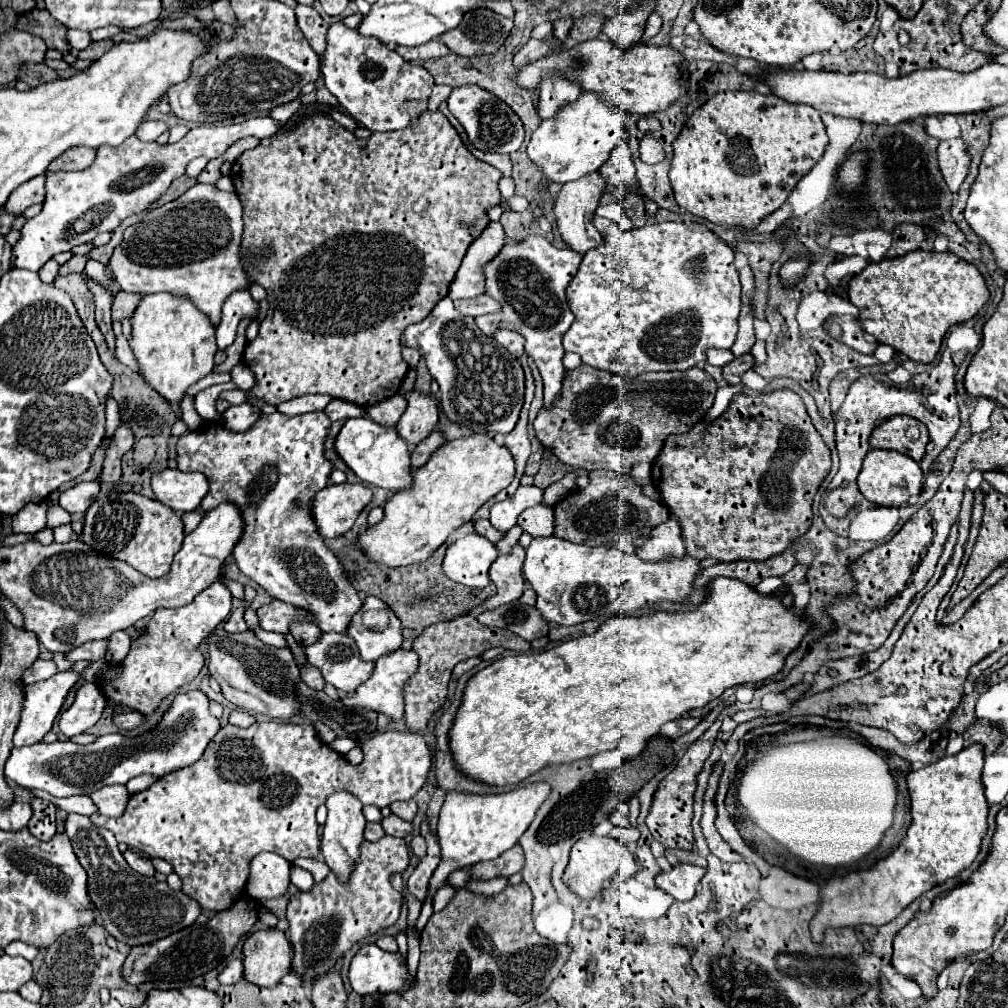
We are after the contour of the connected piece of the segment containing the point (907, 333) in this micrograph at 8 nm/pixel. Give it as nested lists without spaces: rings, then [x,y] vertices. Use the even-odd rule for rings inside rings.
[[[915,250],[899,258],[871,262],[859,276],[855,276],[849,282],[849,300],[859,308],[859,322],[863,330],[875,336],[879,344],[887,344],[921,364],[931,364],[941,348],[945,332],[951,326],[973,318],[987,302],[987,298],[989,290],[979,270],[951,252],[939,254],[939,252]]]

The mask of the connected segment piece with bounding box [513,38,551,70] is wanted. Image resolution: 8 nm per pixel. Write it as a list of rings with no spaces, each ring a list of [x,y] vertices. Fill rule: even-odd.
[[[531,38],[523,48],[519,48],[513,56],[513,66],[517,70],[525,68],[529,62],[535,62],[543,56],[547,56],[551,52],[551,44],[547,44],[547,40],[535,40]]]

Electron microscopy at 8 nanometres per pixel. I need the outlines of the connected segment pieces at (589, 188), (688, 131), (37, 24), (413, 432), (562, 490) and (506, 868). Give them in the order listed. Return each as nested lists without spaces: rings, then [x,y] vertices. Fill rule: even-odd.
[[[593,172],[591,176],[585,176],[583,180],[575,180],[575,182],[567,182],[561,186],[557,200],[555,200],[555,220],[557,220],[557,228],[561,232],[561,238],[569,244],[569,248],[573,248],[575,252],[585,254],[591,248],[597,248],[603,242],[603,236],[597,232],[597,228],[591,224],[591,216],[595,214],[595,208],[599,204],[599,198],[603,194],[603,190],[607,188],[607,180],[599,174]]]
[[[719,92],[691,114],[673,142],[669,180],[677,204],[687,212],[723,226],[755,226],[787,200],[795,184],[823,156],[827,144],[829,138],[815,108],[805,104],[787,104],[771,94]]]
[[[35,8],[35,10],[31,10],[23,16],[17,16],[15,28],[43,38],[47,48],[55,48],[61,54],[71,52],[71,44],[67,40],[67,30],[69,28],[65,24],[59,24],[59,20],[55,20],[47,10]]]
[[[409,390],[405,394],[405,400],[407,400],[407,408],[397,424],[397,432],[405,442],[419,444],[423,438],[427,438],[433,432],[437,424],[439,418],[437,400],[417,390]]]
[[[567,474],[563,480],[551,484],[549,488],[545,488],[545,492],[543,492],[543,500],[541,500],[541,502],[553,508],[559,500],[563,500],[569,492],[575,490],[575,478],[577,478],[575,474]]]
[[[515,844],[511,850],[503,852],[499,858],[489,862],[479,862],[473,868],[473,876],[479,880],[491,880],[497,876],[513,876],[523,870],[523,850]]]

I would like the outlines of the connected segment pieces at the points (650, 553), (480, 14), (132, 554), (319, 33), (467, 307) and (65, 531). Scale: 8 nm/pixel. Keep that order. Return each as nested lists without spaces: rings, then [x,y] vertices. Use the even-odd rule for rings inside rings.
[[[669,518],[663,526],[657,526],[651,530],[647,542],[635,550],[643,560],[655,562],[657,558],[669,558],[669,556],[685,556],[685,546],[681,538],[679,524]]]
[[[473,10],[455,30],[439,36],[439,40],[459,56],[495,54],[507,40],[513,20],[507,20],[493,10]]]
[[[111,492],[105,498],[97,498],[85,512],[85,528],[83,528],[81,540],[103,556],[111,556],[115,560],[123,560],[131,564],[135,570],[139,570],[149,578],[163,578],[171,570],[173,556],[179,552],[183,544],[183,536],[185,536],[183,522],[175,512],[171,512],[171,508],[165,508],[157,500],[151,500],[135,492]]]
[[[297,4],[295,8],[295,16],[297,16],[297,24],[301,28],[301,32],[305,34],[305,38],[309,40],[311,48],[323,56],[325,52],[325,32],[327,32],[327,22],[321,18],[321,14],[315,8]]]
[[[481,294],[481,296],[469,298],[469,300],[455,300],[455,308],[465,316],[479,316],[479,314],[497,312],[499,304],[493,298],[489,298],[487,294]]]
[[[63,524],[63,526],[53,528],[53,536],[55,536],[55,542],[69,542],[69,540],[79,538],[79,536],[71,530],[71,524]]]

